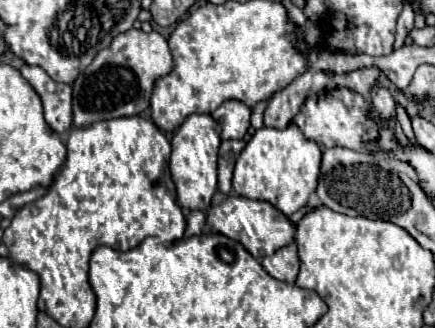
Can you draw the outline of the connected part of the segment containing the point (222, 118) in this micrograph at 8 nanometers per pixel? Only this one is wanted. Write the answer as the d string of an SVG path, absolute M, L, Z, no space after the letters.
M225 100L211 116L221 124L221 138L233 140L243 138L247 134L251 108L237 100Z

